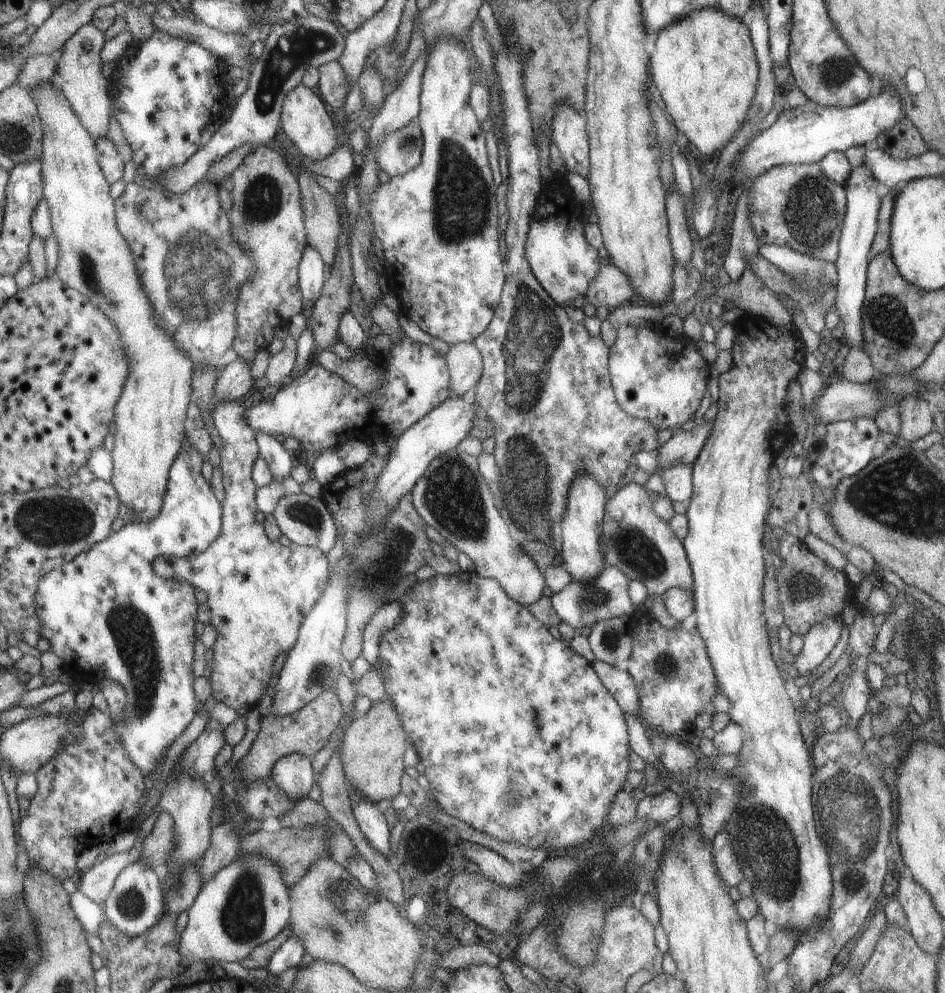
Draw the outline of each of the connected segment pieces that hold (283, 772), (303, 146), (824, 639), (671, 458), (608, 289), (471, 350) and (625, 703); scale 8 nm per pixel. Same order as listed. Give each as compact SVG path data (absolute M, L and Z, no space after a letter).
M298 753L287 754L273 764L270 778L289 798L302 799L314 783L310 758Z
M303 84L295 86L284 96L280 128L281 132L285 134L285 138L293 144L295 152L303 161L317 161L329 156L331 150L335 148L335 130L333 130L331 118L325 112L325 106L319 100L319 96Z
M841 615L823 618L803 635L803 648L794 656L793 666L799 675L815 669L837 643L843 627Z
M703 420L695 424L688 432L677 431L671 438L657 448L657 460L655 460L655 472L659 474L663 468L669 468L672 464L692 464L703 448L709 432L713 428L713 422Z
M609 264L602 266L589 280L584 297L595 309L604 306L610 311L619 307L623 302L627 303L632 294L633 288L627 276Z
M472 343L449 345L444 355L450 376L450 397L463 396L482 374L481 356Z
M595 660L593 663L594 672L598 674L599 681L605 686L607 692L610 692L611 697L618 702L619 708L623 708L623 712L637 718L639 700L633 678L623 667L609 666L605 662Z

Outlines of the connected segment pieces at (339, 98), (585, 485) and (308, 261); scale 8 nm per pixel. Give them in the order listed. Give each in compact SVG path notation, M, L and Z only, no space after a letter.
M330 61L317 66L319 95L333 108L339 108L348 94L343 69L337 61Z
M579 474L573 482L571 482L571 490L567 494L567 504L563 510L563 518L561 519L561 553L562 565L567 574L569 574L571 581L579 580L579 582L589 582L593 580L597 574L603 572L605 568L605 554L599 548L599 538L603 535L602 522L606 515L605 507L605 492L603 486L591 476L591 474Z
M306 246L298 264L298 286L302 298L302 308L313 306L321 294L325 282L324 265L319 252Z

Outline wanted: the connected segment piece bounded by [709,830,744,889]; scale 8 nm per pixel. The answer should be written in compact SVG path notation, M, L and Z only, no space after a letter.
M725 830L717 832L709 844L715 872L718 872L719 880L723 881L725 888L729 889L741 883L744 875L735 858L734 848L731 848L729 834Z

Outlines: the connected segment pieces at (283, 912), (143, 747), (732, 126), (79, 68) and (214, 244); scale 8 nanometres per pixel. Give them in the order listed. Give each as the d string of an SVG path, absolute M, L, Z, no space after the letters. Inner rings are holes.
M238 854L227 866L215 872L211 880L202 884L194 906L188 911L188 923L182 932L179 954L191 961L219 960L239 963L249 952L271 940L283 930L290 919L290 896L277 863L260 854Z
M184 442L170 473L165 503L155 520L126 523L89 552L83 552L75 560L47 574L37 588L37 612L43 622L41 636L49 641L51 651L62 659L62 669L72 674L75 681L104 670L103 679L117 680L125 686L128 695L125 710L119 720L113 720L113 724L131 762L145 777L157 768L163 752L165 758L169 747L185 733L193 718L199 716L199 700L194 688L197 674L193 670L195 632L199 632L195 625L195 585L187 580L161 578L153 570L153 562L157 556L199 555L218 539L222 527L221 508L213 494L214 490L201 476L199 452L191 442Z
M701 8L689 12L685 18L677 20L654 36L653 50L650 58L652 87L657 88L667 115L671 116L678 135L683 141L693 144L695 149L705 156L711 156L723 148L723 144L737 134L746 121L745 110L753 96L753 86L757 82L757 64L753 64L752 40L749 40L747 26L743 22L723 14L721 10Z
M92 23L85 24L67 40L63 50L56 56L63 94L71 102L75 114L81 118L83 126L96 140L109 138L109 120L113 108L111 95L114 83L105 77L102 70L104 62L101 60L101 52L106 42L103 30L98 30Z
M201 178L191 191L185 192L185 194L177 194L172 191L164 190L151 190L151 188L143 188L142 184L135 184L131 182L126 186L123 194L116 199L117 200L117 220L119 220L119 230L123 232L123 236L129 240L131 244L131 250L135 252L135 264L139 266L139 274L141 274L141 280L145 284L145 292L149 294L151 302L155 304L155 316L159 318L159 324L163 326L165 332L169 332L173 338L175 338L175 344L179 344L179 350L183 350L193 362L195 362L195 368L216 368L220 370L224 366L225 361L229 358L229 348L231 347L231 340L235 339L235 300L237 300L237 292L239 292L239 286L243 282L247 282L251 276L253 276L253 260L247 252L243 252L239 248L239 244L233 240L231 236L230 220L227 220L227 214L221 210L219 202L217 202L217 188L207 182L204 178ZM132 202L138 202L141 210L137 212L135 210L135 204Z

